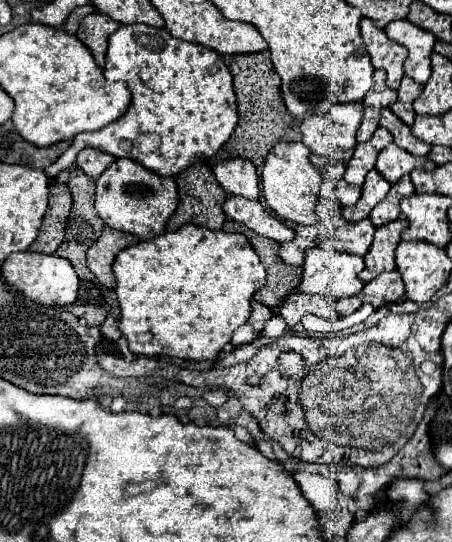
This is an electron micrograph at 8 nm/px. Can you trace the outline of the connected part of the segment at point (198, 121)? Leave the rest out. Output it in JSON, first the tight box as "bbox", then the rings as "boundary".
{"bbox":[44,24,238,178],"boundary":[[[128,24],[116,30],[112,38],[108,40],[104,76],[106,80],[124,80],[128,84],[132,92],[132,104],[128,112],[120,116],[120,120],[108,124],[102,130],[78,134],[72,140],[70,148],[52,166],[44,170],[48,178],[56,178],[60,170],[70,168],[76,162],[76,154],[82,148],[94,148],[94,150],[112,154],[114,158],[132,158],[160,176],[176,176],[188,166],[214,156],[228,142],[228,138],[232,136],[238,124],[236,96],[232,90],[232,74],[226,68],[220,54],[210,48],[178,40],[166,28],[152,28],[146,24]]]}

